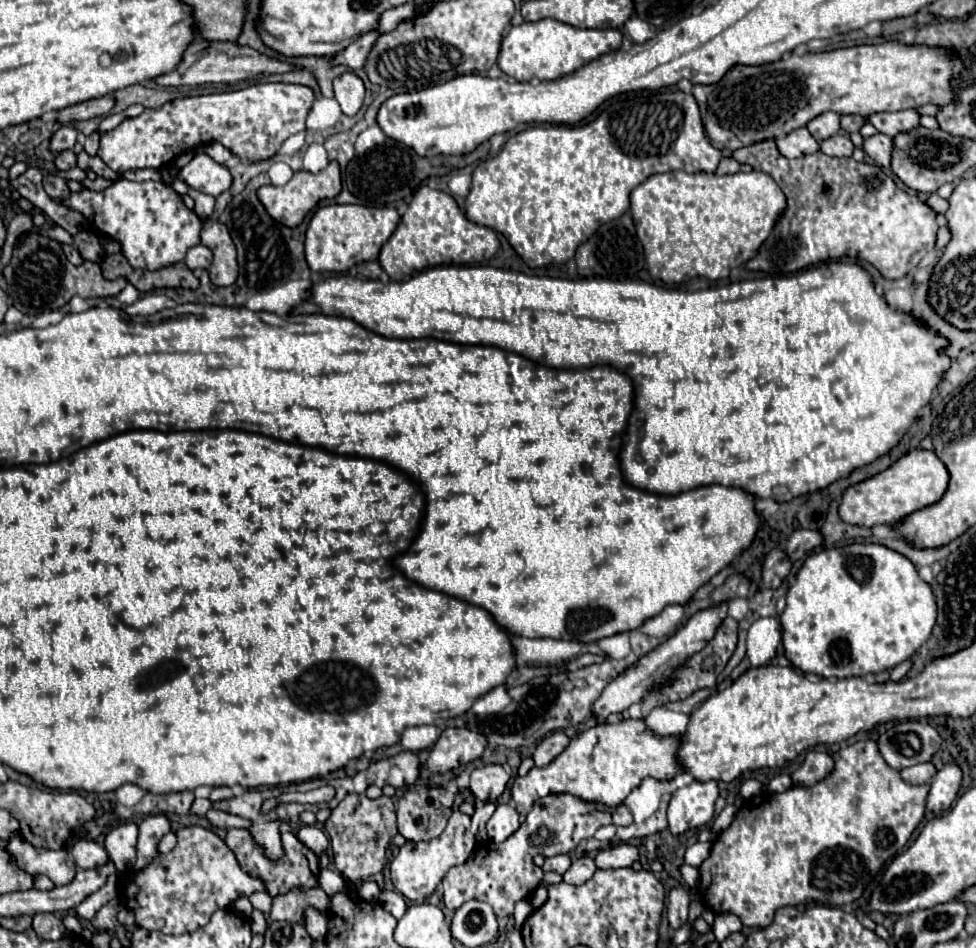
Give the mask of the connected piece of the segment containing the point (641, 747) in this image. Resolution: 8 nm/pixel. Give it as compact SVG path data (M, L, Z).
M622 720L618 724L596 724L574 738L546 768L534 766L526 776L516 776L512 786L512 800L522 818L526 818L532 802L558 792L570 792L588 802L602 802L606 806L622 804L628 792L640 784L644 776L682 772L676 756L680 736L658 736L644 720Z

